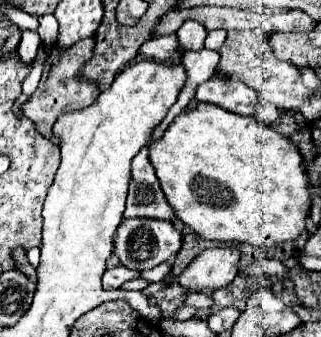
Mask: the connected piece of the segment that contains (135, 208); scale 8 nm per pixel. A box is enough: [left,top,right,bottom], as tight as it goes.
[125,145,175,220]

